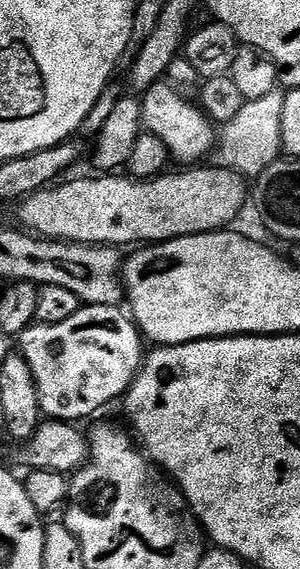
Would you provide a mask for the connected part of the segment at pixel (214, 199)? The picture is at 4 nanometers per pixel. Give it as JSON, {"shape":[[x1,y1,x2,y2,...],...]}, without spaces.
{"shape":[[203,167,172,171,154,180,136,180,127,174,95,174,92,180,48,186,18,205,18,223,48,240,104,246,139,246,144,242,217,232,226,229,230,225,227,223,242,210,243,203,246,200,248,203,249,188,243,185,244,177,230,168]]}

